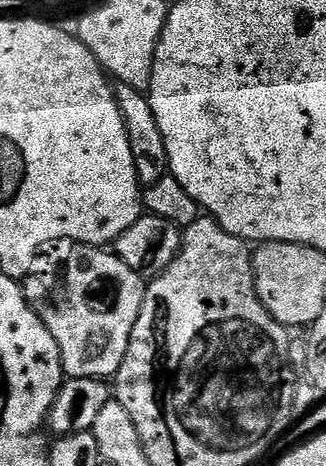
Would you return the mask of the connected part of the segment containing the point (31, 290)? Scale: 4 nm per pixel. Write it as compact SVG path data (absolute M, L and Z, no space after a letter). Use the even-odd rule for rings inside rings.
M77 243L70 249L55 279L32 273L22 280L23 292L27 303L53 333L53 341L57 341L64 376L113 377L125 361L133 325L137 325L141 313L144 276L103 247Z

